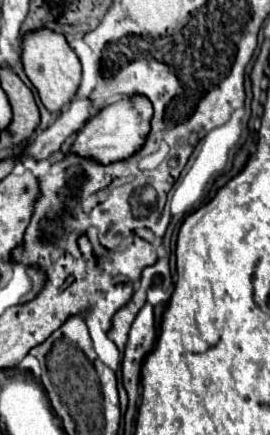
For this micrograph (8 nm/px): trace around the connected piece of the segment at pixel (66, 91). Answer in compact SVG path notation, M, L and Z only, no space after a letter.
M33 31L33 35L23 35L21 63L23 63L25 75L29 77L33 87L37 87L41 103L49 111L61 111L63 105L71 101L81 79L81 65L75 51L69 47L63 35L57 35L57 31Z

